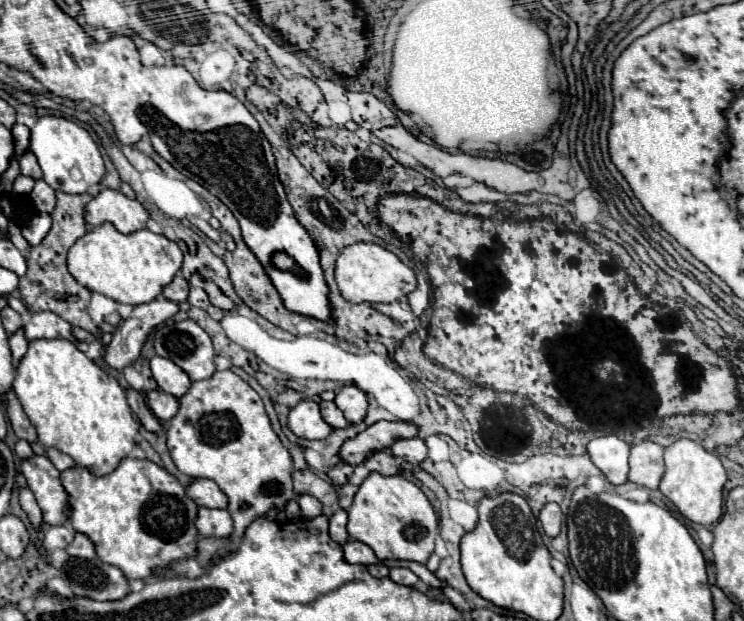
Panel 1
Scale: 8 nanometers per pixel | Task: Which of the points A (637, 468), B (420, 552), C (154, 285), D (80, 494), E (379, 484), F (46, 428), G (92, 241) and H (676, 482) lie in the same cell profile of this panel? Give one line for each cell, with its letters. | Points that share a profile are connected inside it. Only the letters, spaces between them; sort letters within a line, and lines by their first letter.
A
B E
C G
D
F
H

